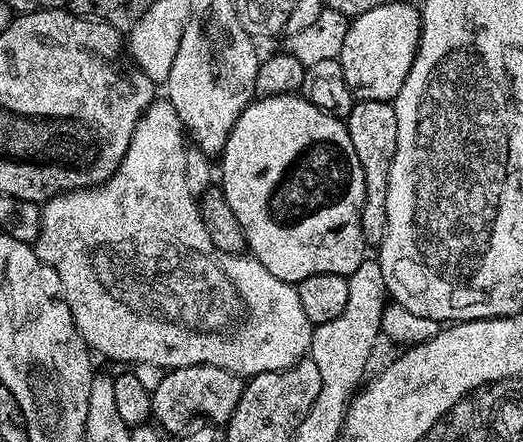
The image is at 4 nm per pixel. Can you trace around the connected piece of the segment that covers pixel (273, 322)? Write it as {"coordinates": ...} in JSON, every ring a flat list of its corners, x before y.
{"coordinates":[[154,99,139,119,127,155,121,160,115,175,111,175,109,181,91,189,72,189,70,193,51,197,41,205,41,230,39,239,35,243,39,259,59,275,63,296,65,302,69,304,77,330,83,335,86,346,94,354,102,353,113,361,158,365,161,371,186,369,192,365,214,365,236,373,242,379,291,367,308,354,315,326,309,322,307,314,303,312,296,288,290,282,275,279,275,275,271,275,271,271,267,271,267,267,263,267,263,263,256,261,252,255,219,251,219,247,211,243,211,235,207,235,207,227,201,222,198,198,193,197,191,191,187,191,186,148,187,134,175,107,171,107,167,99]]}

